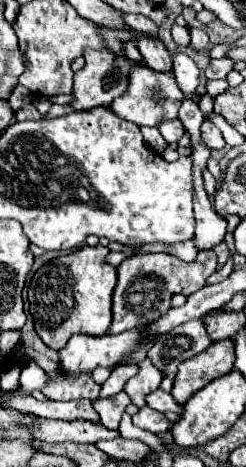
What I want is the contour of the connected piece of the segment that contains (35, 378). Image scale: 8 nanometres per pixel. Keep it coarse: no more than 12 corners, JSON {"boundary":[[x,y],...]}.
{"boundary":[[32,362],[22,368],[22,390],[28,396],[32,390],[46,386],[46,374]]}

